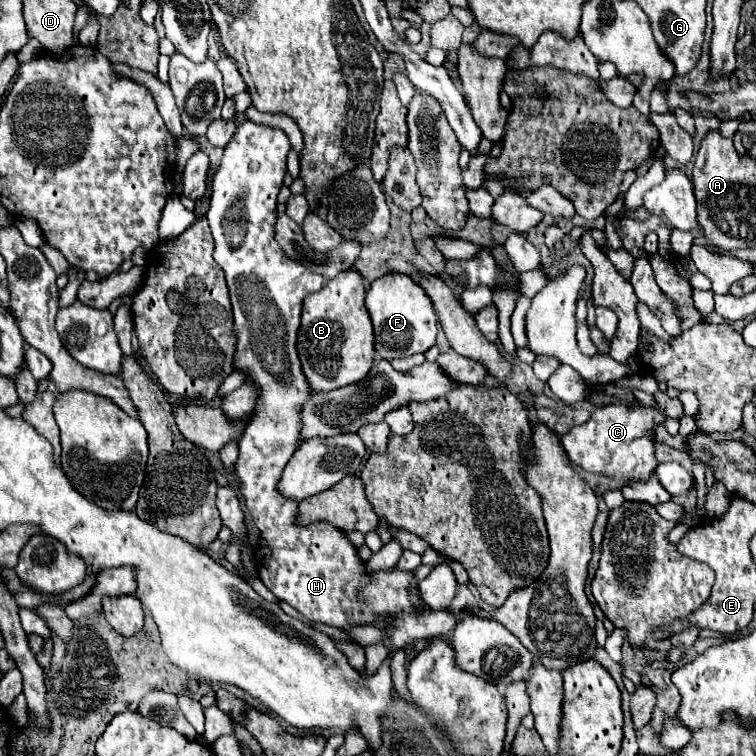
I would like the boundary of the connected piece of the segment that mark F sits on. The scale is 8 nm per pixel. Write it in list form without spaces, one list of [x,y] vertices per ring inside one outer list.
[[[385,274],[371,282],[365,298],[375,334],[375,350],[381,358],[405,358],[417,352],[427,352],[435,344],[435,310],[425,290],[407,274]]]

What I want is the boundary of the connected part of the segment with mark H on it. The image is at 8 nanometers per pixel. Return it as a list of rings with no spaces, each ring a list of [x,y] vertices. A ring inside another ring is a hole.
[[[245,120],[229,144],[225,146],[223,160],[213,174],[211,182],[211,204],[207,210],[207,222],[215,238],[215,262],[225,270],[227,286],[231,292],[233,316],[235,316],[235,332],[237,332],[237,352],[235,352],[235,368],[243,368],[249,374],[249,380],[261,386],[261,394],[257,406],[251,414],[251,420],[239,442],[239,460],[237,460],[237,476],[241,480],[239,492],[245,498],[245,506],[253,516],[253,522],[261,530],[261,546],[257,548],[259,562],[259,578],[263,584],[283,602],[301,612],[309,622],[323,622],[335,628],[349,628],[359,624],[373,624],[377,616],[387,616],[397,610],[413,612],[409,602],[409,582],[413,578],[411,572],[399,572],[397,568],[379,574],[365,574],[365,566],[357,556],[355,546],[345,538],[345,534],[331,524],[317,522],[309,526],[297,526],[297,506],[299,502],[283,498],[277,492],[277,482],[287,460],[293,456],[299,430],[301,430],[301,404],[311,394],[311,388],[301,372],[299,356],[295,350],[297,330],[301,324],[301,308],[303,298],[323,288],[323,278],[309,272],[303,264],[289,260],[281,246],[275,242],[275,222],[277,222],[277,194],[283,186],[283,176],[287,174],[287,152],[291,150],[289,138],[283,130],[257,124],[253,120]]]

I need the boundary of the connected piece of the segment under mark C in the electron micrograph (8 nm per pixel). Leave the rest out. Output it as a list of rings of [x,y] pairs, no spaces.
[[[665,392],[655,394],[655,406],[629,406],[627,402],[597,406],[585,424],[573,426],[567,434],[561,434],[561,446],[569,460],[587,472],[615,480],[647,482],[657,468],[653,428],[663,424],[667,418],[681,420],[683,404],[679,398],[669,398]]]

